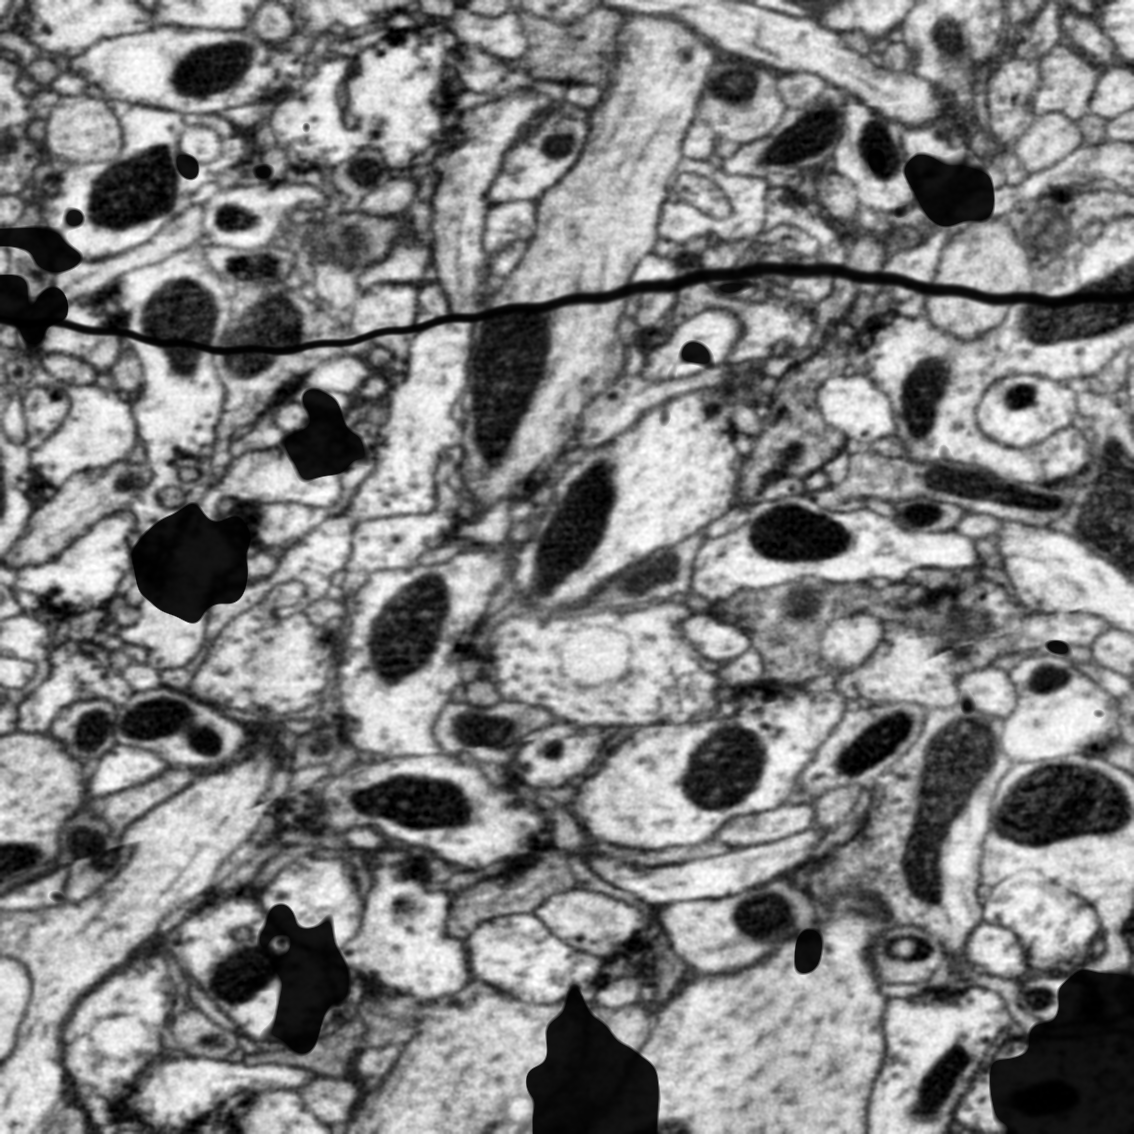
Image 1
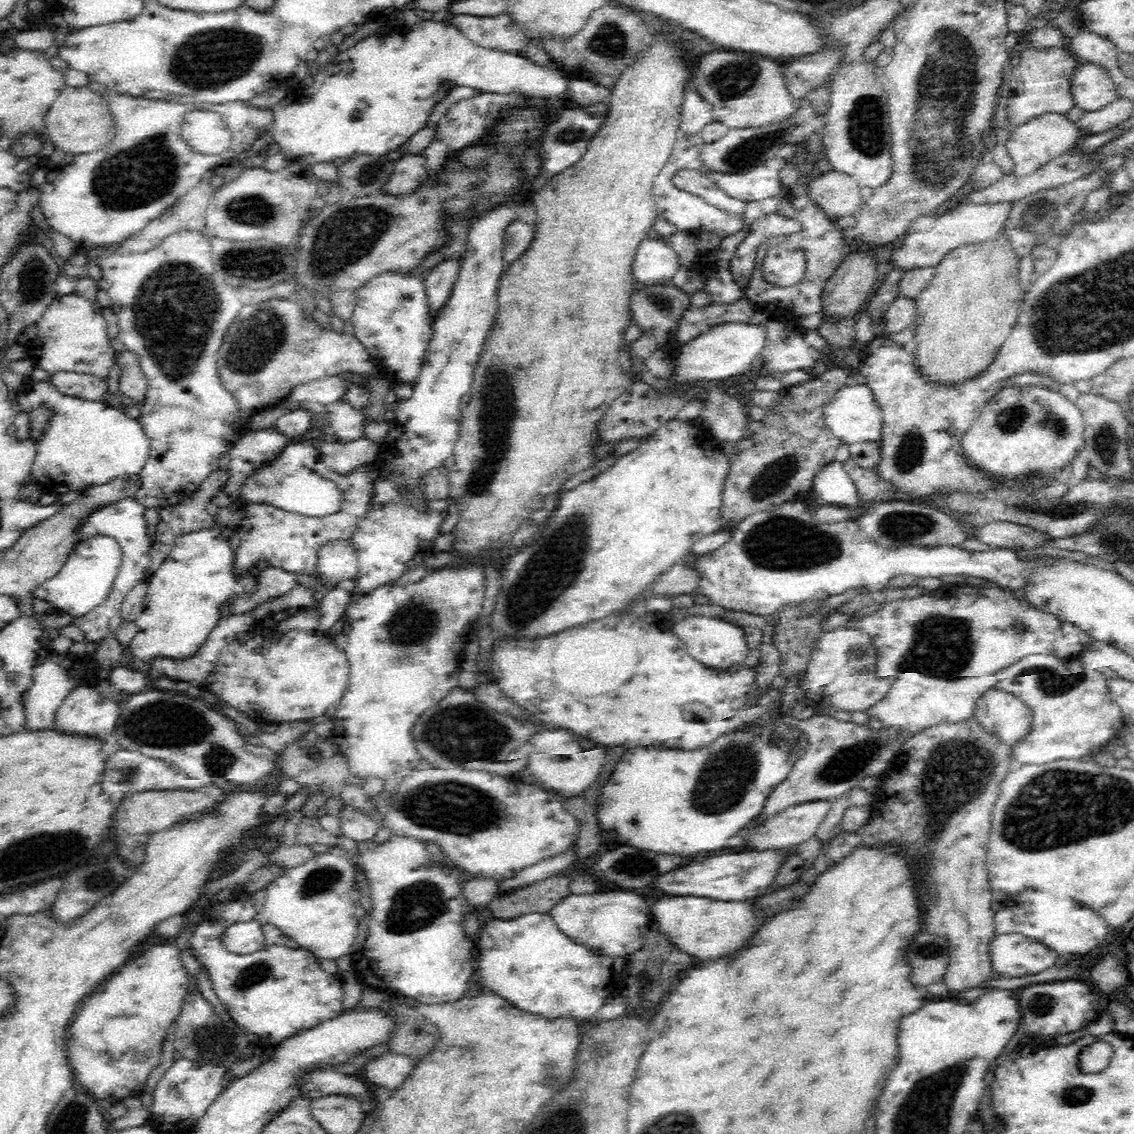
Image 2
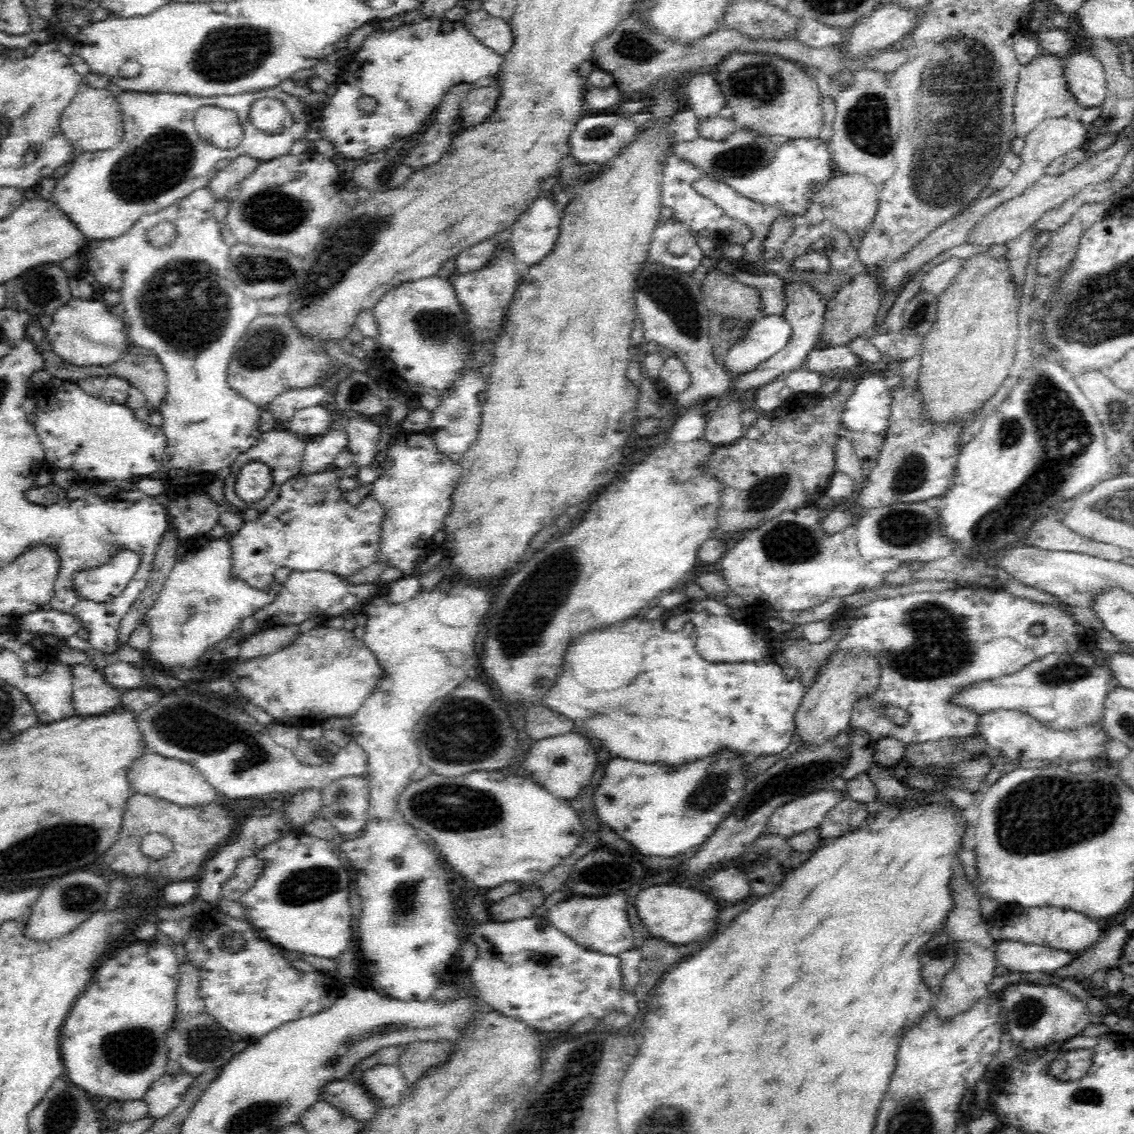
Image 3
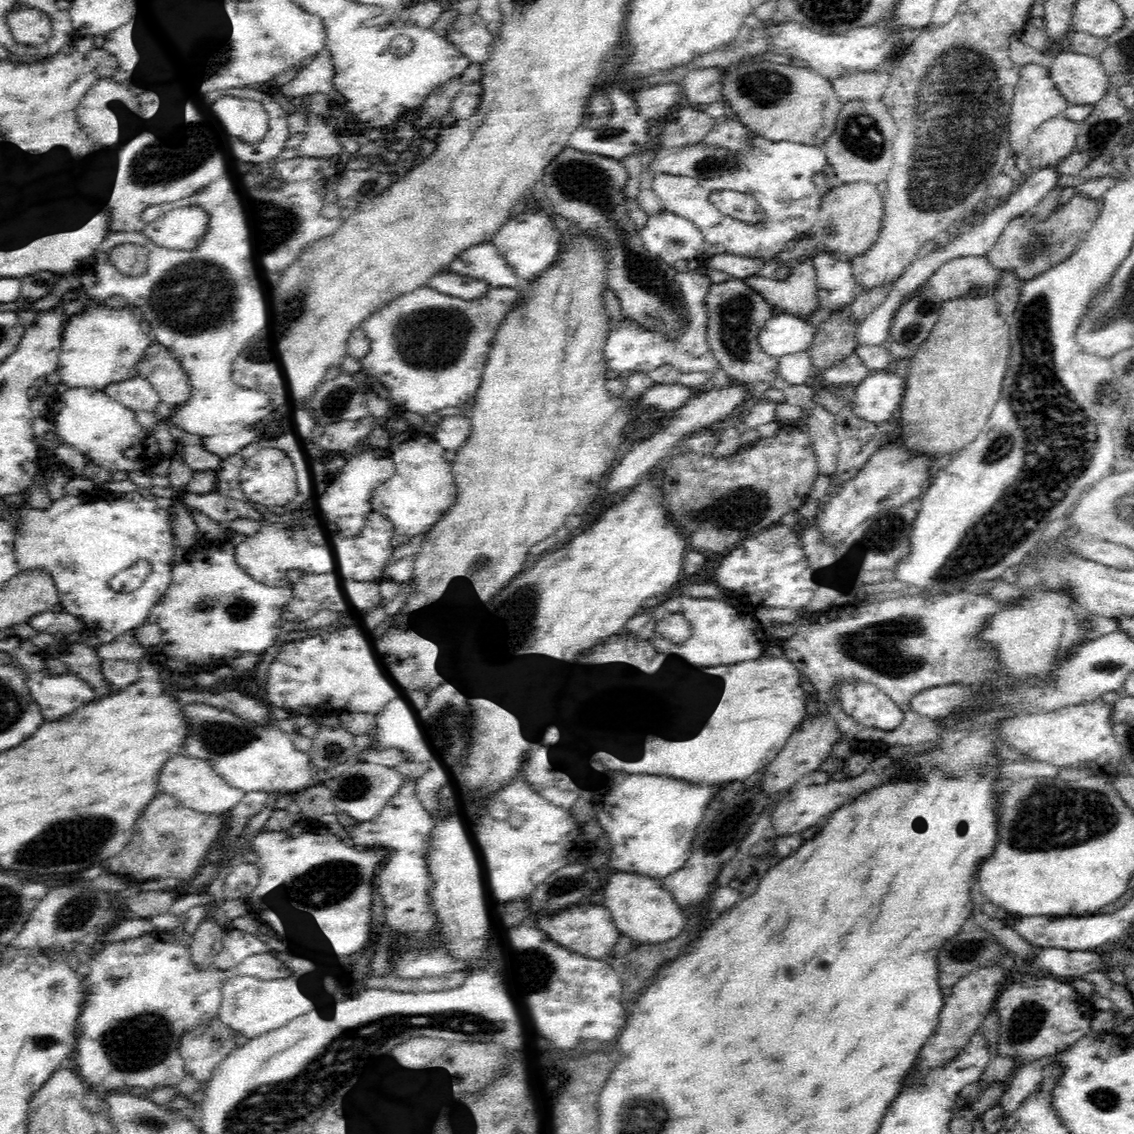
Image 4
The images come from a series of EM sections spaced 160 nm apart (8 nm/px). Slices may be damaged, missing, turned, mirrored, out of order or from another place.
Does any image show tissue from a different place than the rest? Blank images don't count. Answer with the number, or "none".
none

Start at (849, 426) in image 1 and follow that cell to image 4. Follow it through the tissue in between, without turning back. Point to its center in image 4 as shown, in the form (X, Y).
(879, 395)

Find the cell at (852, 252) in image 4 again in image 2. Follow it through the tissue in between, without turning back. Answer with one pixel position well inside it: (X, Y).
(838, 194)

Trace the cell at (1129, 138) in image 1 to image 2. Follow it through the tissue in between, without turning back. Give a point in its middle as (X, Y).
(1095, 123)

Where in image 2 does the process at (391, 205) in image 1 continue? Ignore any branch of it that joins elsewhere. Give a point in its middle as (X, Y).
(408, 172)

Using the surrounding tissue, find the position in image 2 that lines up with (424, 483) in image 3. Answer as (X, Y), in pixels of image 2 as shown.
(412, 485)

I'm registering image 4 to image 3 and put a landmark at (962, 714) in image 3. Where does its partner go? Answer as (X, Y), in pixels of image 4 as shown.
(957, 716)

